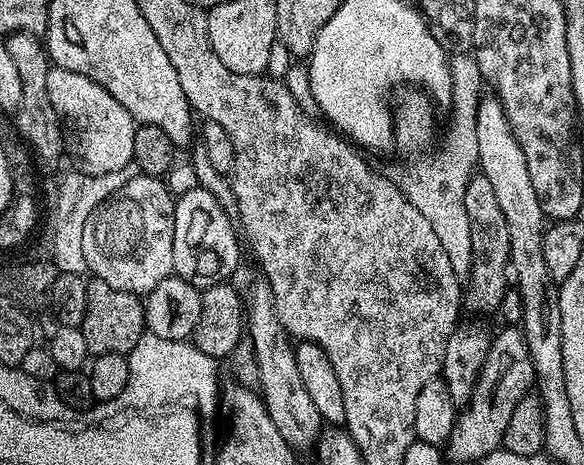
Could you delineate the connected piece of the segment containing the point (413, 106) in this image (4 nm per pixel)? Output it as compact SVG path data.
M456 54L450 60L452 66L452 102L450 111L452 117L448 120L448 129L444 132L444 137L440 140L440 145L433 152L428 152L432 148L432 108L433 103L424 94L412 96L409 100L404 100L394 108L394 144L400 152L409 160L412 165L408 168L408 173L402 179L404 193L408 195L408 201L422 214L426 214L426 222L434 226L434 234L442 242L446 254L450 258L450 266L454 266L456 275L467 278L472 274L472 247L470 246L470 214L466 214L466 186L470 178L477 175L480 154L478 152L478 130L476 129L476 115L478 106L482 99L480 87L485 87L484 75L478 70L478 62L475 55Z

